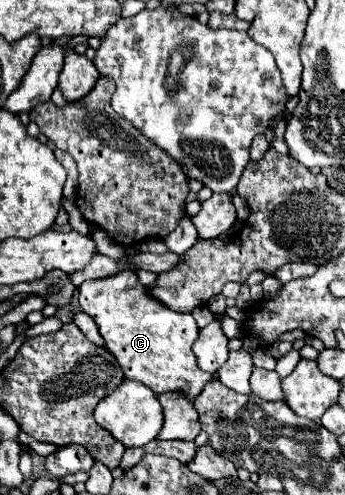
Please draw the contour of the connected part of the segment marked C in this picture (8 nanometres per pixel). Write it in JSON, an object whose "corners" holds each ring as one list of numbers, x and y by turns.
{"corners":[[121,272,103,280,87,280,79,288,79,306,89,314,105,340,105,348,117,358,125,378,143,382,157,396,181,392,185,400,195,402,211,374,203,372,191,346,199,334,191,314,179,314,147,296,135,272]]}

